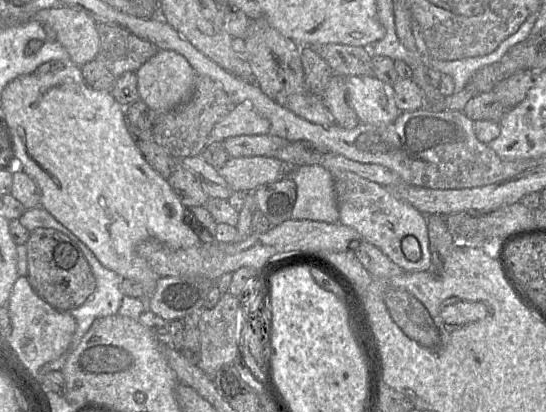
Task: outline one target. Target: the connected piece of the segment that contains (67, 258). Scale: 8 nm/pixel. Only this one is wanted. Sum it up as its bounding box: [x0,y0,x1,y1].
[27,228,96,311]

